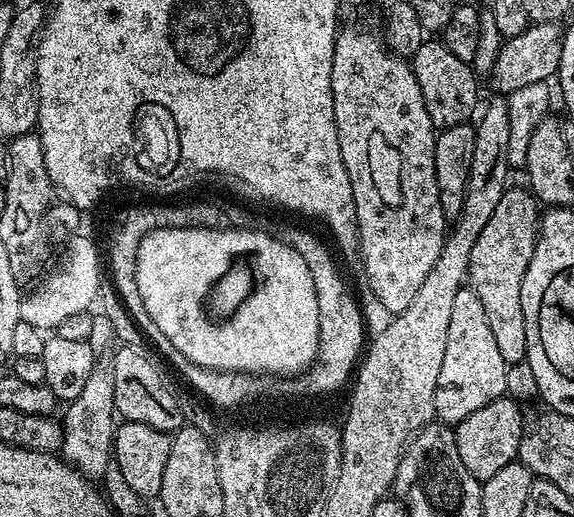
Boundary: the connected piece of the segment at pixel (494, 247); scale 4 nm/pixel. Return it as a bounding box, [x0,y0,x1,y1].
[467,189,539,364]

